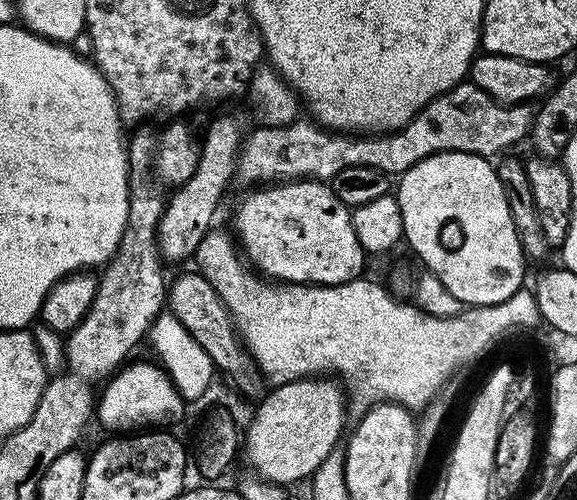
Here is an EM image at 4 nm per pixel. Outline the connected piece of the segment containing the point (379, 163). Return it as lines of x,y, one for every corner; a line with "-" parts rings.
464,80
452,90
447,90
433,99
417,117
409,120
401,129
390,132
340,132
315,120
296,120
284,126
259,124
252,134
250,131
244,137
237,159
237,178
238,181
240,178
247,188
255,188
260,184
278,184
292,180
330,180
344,168
354,167
375,168
388,176
401,176
409,172
413,164
421,164
421,160
445,152
465,152
491,160
510,151
507,150
510,146
517,145
522,138
524,141
530,135
535,113
536,111
527,104
499,102
469,80

